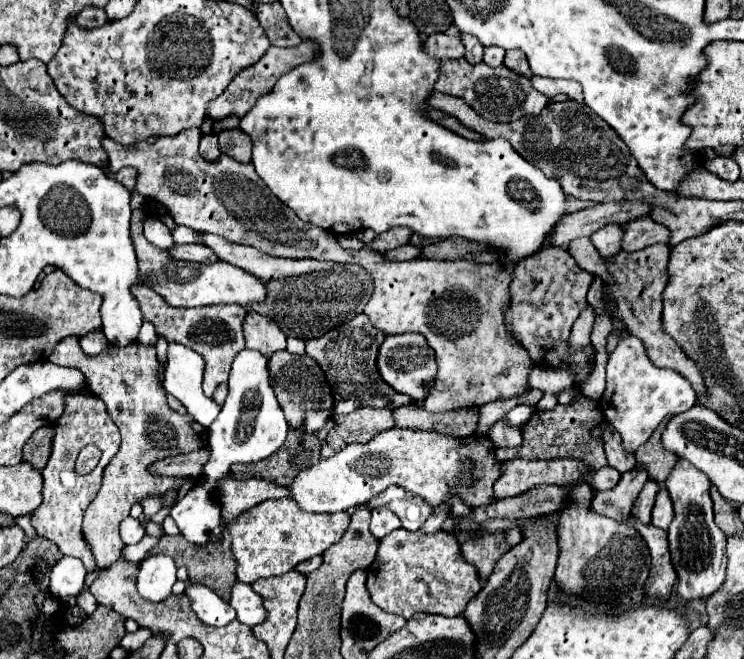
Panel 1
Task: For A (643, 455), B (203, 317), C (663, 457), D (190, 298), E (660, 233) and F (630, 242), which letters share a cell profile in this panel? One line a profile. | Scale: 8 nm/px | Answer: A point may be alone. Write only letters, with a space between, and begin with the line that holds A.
A C
B
D
E F

